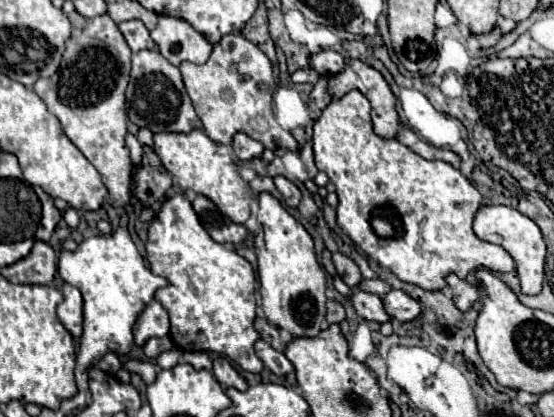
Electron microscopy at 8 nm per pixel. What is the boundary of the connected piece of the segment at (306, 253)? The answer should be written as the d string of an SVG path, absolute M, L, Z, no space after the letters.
M270 192L258 194L258 222L264 228L266 248L258 256L262 310L266 318L292 336L318 336L326 320L326 272L316 260L314 240L306 228Z

